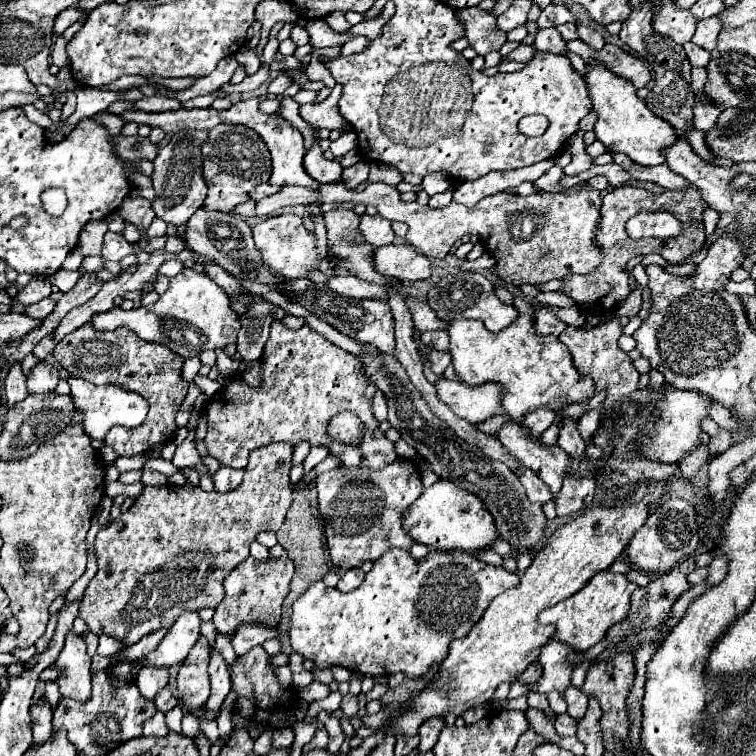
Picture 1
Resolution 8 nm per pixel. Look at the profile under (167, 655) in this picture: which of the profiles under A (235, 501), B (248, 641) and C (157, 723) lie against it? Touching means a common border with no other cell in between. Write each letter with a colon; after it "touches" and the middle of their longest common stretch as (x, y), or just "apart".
A: touches (180, 615)
B: apart
C: apart

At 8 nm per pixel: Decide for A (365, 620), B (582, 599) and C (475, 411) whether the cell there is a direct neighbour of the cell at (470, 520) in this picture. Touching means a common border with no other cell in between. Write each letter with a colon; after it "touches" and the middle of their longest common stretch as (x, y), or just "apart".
A: touches (455, 550)
B: apart
C: apart

